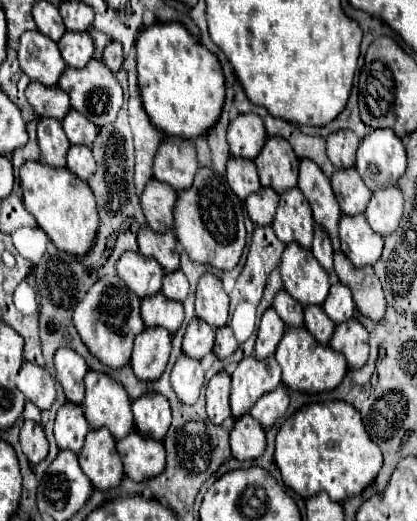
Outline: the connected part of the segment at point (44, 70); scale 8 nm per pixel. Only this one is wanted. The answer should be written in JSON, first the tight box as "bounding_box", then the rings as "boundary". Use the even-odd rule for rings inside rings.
{"bounding_box":[17,30,67,86],"boundary":[[[39,30],[21,34],[17,52],[21,70],[31,80],[37,80],[45,86],[55,86],[59,76],[67,68],[65,60],[61,60],[57,44],[47,36],[43,36]],[[29,46],[33,46],[33,50],[29,50]]]}

